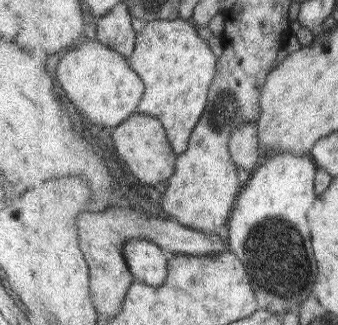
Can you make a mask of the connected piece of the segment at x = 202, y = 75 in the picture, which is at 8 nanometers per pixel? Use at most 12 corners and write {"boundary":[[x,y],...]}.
{"boundary":[[185,17],[149,21],[129,59],[140,110],[183,155],[221,57]]}

